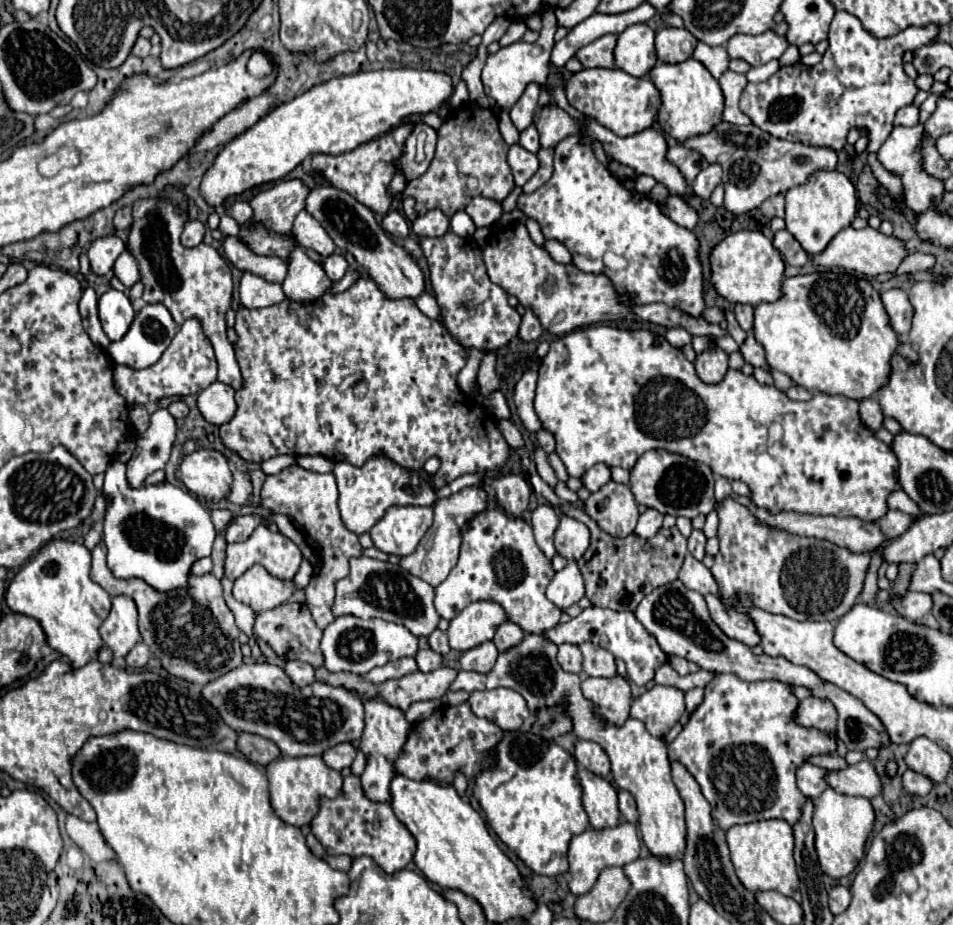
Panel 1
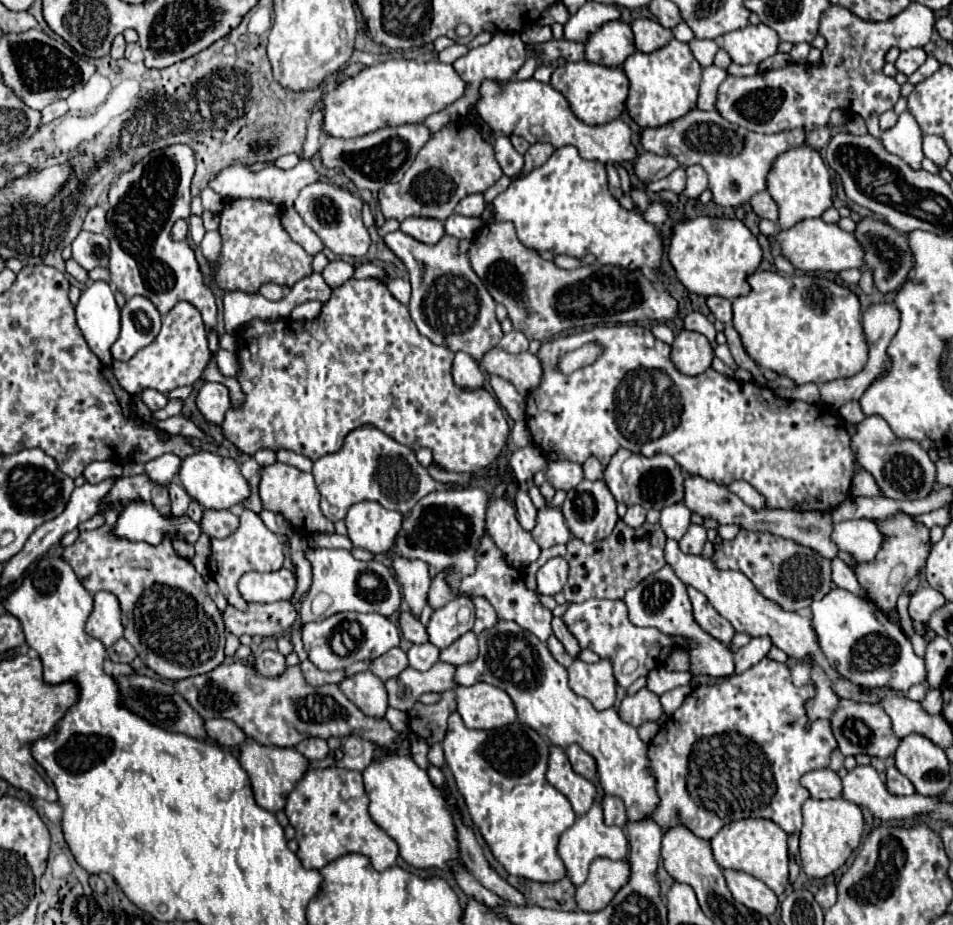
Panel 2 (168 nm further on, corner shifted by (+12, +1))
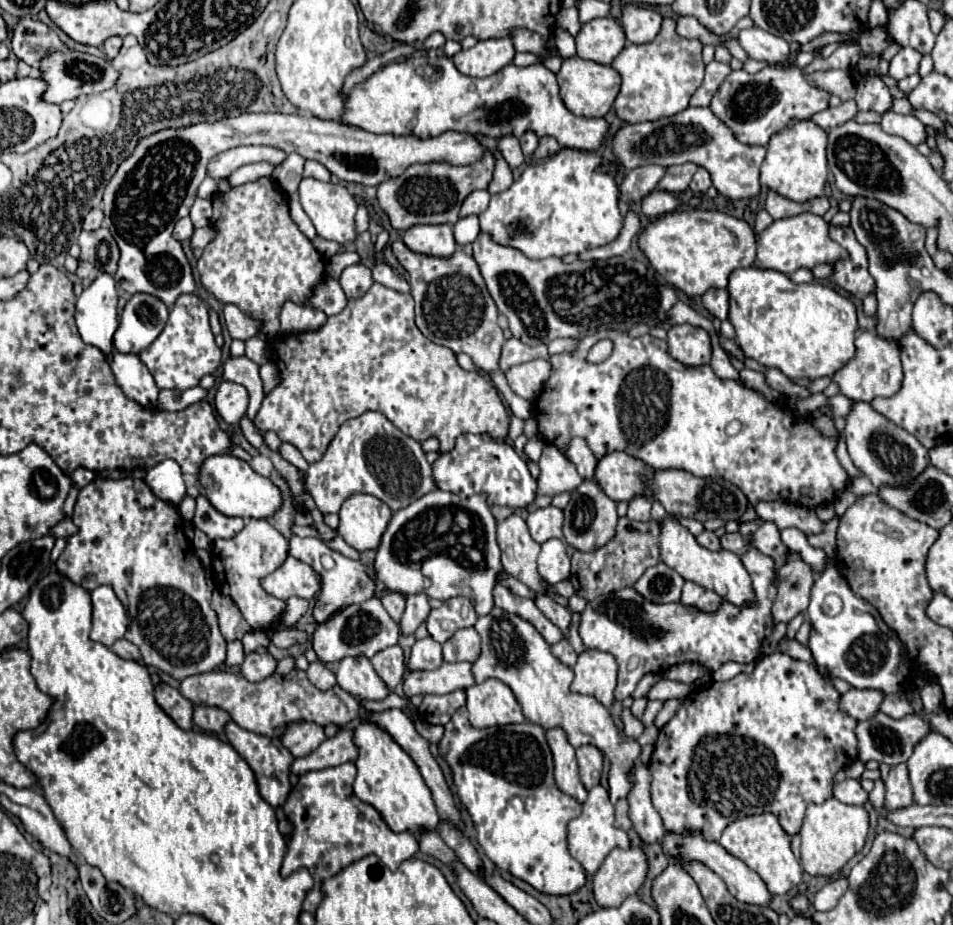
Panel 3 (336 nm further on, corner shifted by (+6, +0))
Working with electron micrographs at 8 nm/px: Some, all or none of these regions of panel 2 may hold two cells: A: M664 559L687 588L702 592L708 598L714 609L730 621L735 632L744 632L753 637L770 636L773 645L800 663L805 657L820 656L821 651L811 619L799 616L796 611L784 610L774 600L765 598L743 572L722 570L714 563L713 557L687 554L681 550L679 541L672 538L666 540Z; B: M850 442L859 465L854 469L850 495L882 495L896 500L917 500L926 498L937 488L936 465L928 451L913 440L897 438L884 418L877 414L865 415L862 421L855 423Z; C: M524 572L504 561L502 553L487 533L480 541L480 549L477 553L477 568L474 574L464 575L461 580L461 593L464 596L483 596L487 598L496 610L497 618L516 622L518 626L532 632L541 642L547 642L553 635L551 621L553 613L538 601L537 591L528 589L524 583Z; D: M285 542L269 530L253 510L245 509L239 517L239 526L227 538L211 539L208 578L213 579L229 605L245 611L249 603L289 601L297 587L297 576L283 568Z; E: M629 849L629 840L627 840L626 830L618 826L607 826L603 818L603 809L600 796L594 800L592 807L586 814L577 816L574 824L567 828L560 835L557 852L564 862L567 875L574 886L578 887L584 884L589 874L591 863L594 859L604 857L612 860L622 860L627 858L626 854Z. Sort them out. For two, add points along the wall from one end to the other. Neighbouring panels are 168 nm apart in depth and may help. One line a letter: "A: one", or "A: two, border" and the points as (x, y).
A: one
B: two, border (858, 466), (865, 469), (873, 477), (881, 494)
C: one
D: two, border (282, 568), (264, 572), (247, 571), (239, 579), (237, 584), (238, 591), (248, 603)
E: one

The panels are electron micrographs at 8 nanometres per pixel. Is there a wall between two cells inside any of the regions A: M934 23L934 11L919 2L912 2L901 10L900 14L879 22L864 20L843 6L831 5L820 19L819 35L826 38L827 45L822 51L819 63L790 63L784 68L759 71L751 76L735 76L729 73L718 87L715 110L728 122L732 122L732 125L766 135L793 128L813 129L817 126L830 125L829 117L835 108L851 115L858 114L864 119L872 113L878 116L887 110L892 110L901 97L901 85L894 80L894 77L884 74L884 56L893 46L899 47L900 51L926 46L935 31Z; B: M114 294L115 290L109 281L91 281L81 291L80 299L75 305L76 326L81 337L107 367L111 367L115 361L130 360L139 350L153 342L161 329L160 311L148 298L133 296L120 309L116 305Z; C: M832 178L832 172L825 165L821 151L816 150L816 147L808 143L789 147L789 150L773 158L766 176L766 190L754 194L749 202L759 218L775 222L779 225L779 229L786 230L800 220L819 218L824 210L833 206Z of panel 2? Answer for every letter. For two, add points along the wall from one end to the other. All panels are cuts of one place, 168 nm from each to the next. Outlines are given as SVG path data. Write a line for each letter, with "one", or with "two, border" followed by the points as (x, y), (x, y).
A: one
B: two, border (121, 309), (119, 311), (120, 329), (117, 338), (110, 347), (110, 353), (114, 361)
C: two, border (766, 189), (777, 206), (777, 222)

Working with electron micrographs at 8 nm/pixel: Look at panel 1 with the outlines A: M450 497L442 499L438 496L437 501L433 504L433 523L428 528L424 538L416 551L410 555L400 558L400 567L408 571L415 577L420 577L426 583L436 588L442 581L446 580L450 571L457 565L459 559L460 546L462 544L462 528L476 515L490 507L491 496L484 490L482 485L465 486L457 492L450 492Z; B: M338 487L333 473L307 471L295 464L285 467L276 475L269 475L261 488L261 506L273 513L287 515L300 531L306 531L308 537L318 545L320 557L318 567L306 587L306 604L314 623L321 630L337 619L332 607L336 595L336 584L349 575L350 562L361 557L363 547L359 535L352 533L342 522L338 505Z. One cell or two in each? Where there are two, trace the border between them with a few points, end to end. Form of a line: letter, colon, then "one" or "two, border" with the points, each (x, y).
A: one
B: one

